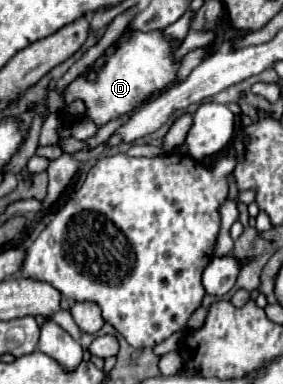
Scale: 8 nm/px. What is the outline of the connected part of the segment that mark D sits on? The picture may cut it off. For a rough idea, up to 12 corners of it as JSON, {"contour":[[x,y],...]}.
{"contour":[[160,31],[124,33],[62,97],[98,127],[170,85]]}

